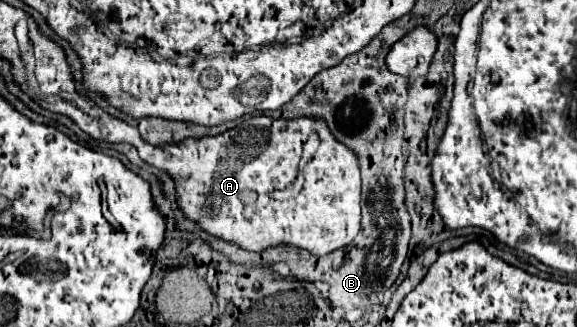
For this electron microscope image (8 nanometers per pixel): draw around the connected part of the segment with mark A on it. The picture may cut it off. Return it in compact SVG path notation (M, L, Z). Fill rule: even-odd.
M56 101L52 111L70 117L84 133L98 141L128 141L136 145L140 159L148 165L154 165L176 181L176 201L180 211L186 219L200 223L200 229L212 237L222 241L234 243L244 251L260 253L276 245L290 245L304 249L312 255L326 255L344 245L348 245L360 231L360 167L350 149L346 145L334 141L332 133L322 125L322 121L312 117L300 117L292 121L284 119L270 119L270 117L254 117L250 123L244 123L236 129L230 129L216 137L202 137L202 139L186 139L174 145L150 145L142 141L136 127L128 125L126 121L114 119L102 109L96 109L94 115L84 113L72 101ZM310 133L318 133L320 145L312 161L304 167L304 183L302 189L292 193L288 187L296 181L298 163L302 155L302 145L306 143Z

